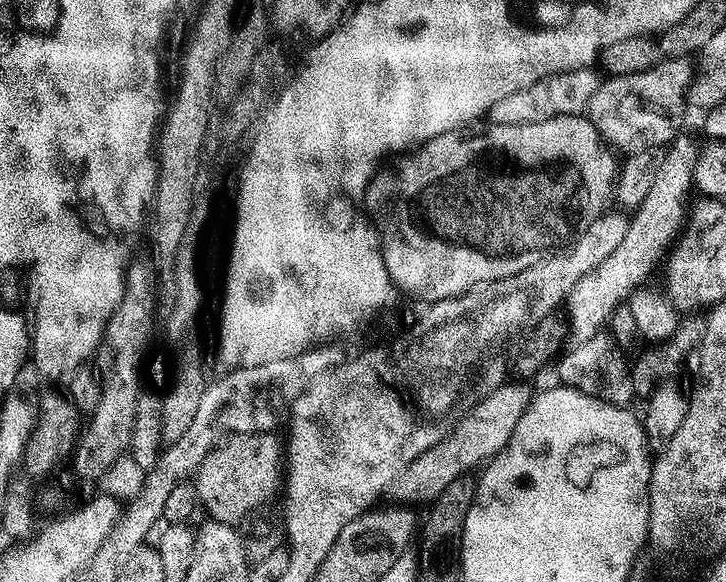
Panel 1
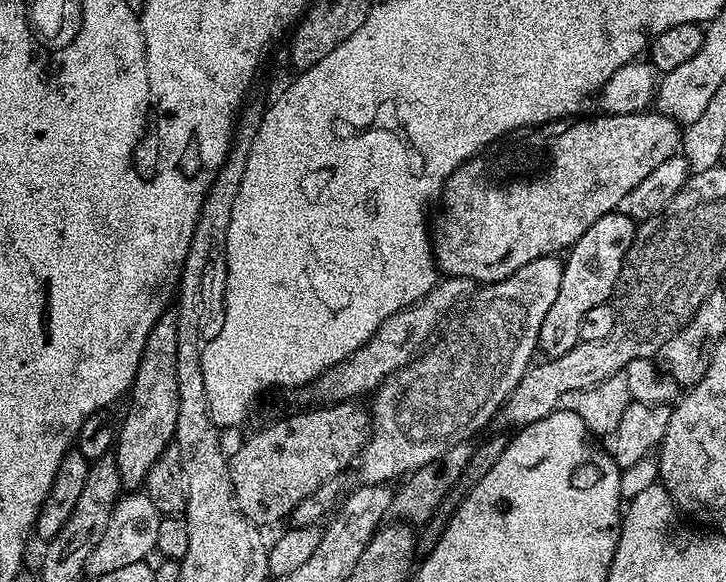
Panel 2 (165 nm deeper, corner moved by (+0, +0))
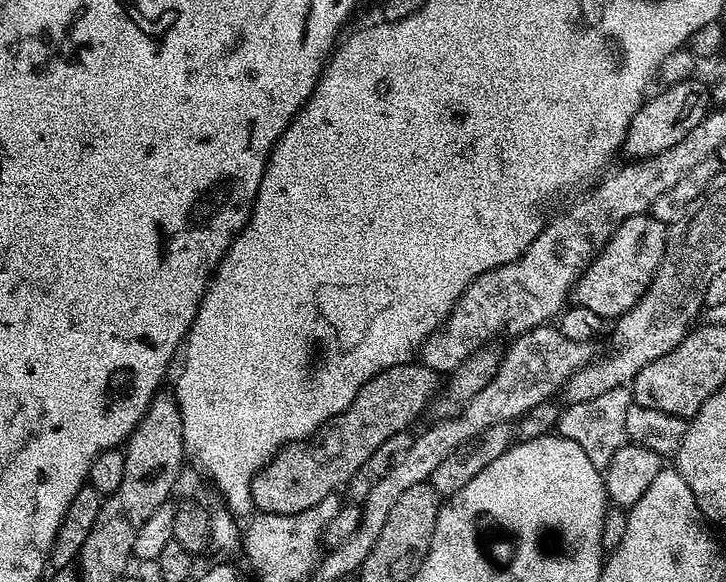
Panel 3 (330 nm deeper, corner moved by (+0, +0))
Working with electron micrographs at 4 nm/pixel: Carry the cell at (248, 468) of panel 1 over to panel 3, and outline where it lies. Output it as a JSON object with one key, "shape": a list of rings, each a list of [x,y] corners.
{"shape":[[[409,362],[407,364],[395,364],[392,368],[387,368],[378,373],[350,402],[342,414],[333,416],[322,429],[322,434],[307,442],[297,442],[295,444],[285,444],[276,457],[270,463],[261,468],[252,480],[252,507],[257,513],[269,512],[270,514],[298,514],[302,510],[310,510],[322,502],[322,498],[339,493],[345,487],[348,479],[358,470],[360,466],[388,438],[393,438],[399,432],[407,432],[412,428],[411,424],[424,412],[424,407],[433,403],[442,380],[437,372],[430,370],[419,362]]]}

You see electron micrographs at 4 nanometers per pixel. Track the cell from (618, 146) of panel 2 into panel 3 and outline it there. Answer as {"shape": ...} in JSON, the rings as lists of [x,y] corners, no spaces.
{"shape":[[[693,78],[686,82],[678,82],[677,84],[667,85],[657,96],[649,95],[643,106],[638,110],[638,114],[634,114],[634,118],[628,127],[628,133],[624,139],[622,149],[623,155],[628,155],[633,161],[649,160],[654,154],[662,154],[662,150],[670,150],[670,146],[674,146],[677,142],[682,142],[682,138],[686,138],[686,134],[690,134],[690,130],[694,130],[694,126],[698,126],[698,122],[702,122],[710,112],[710,88],[706,83],[699,84],[699,79]]]}

